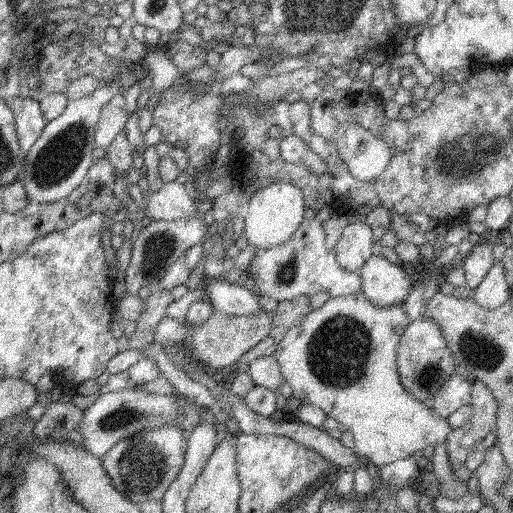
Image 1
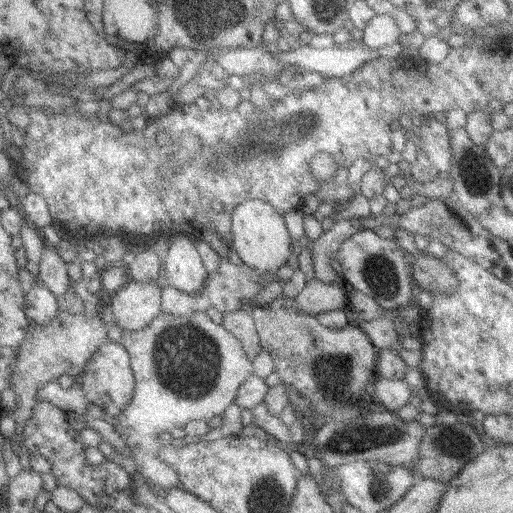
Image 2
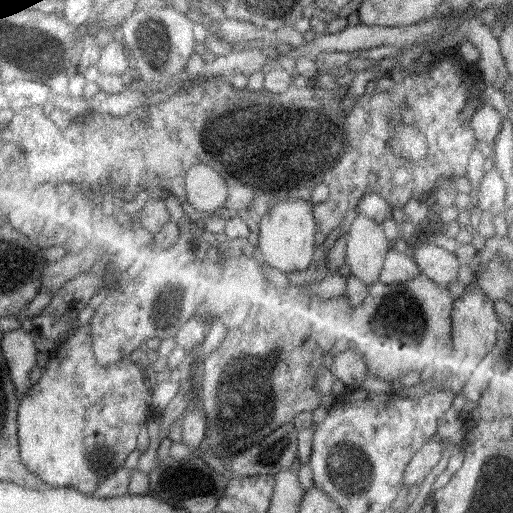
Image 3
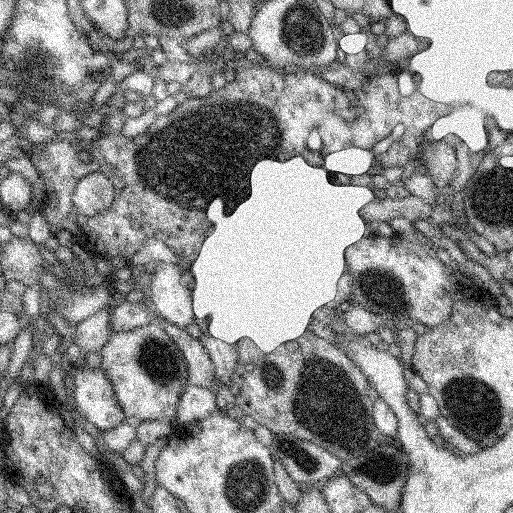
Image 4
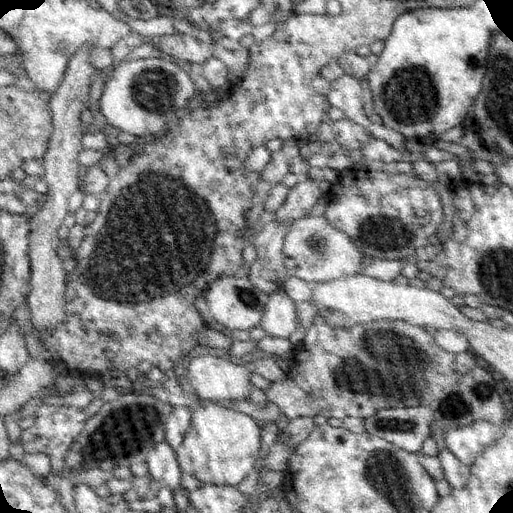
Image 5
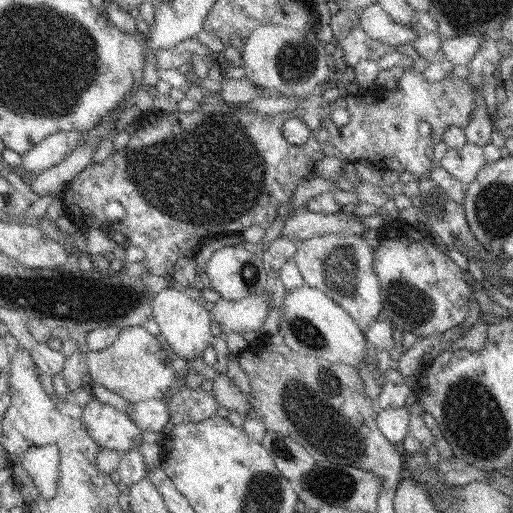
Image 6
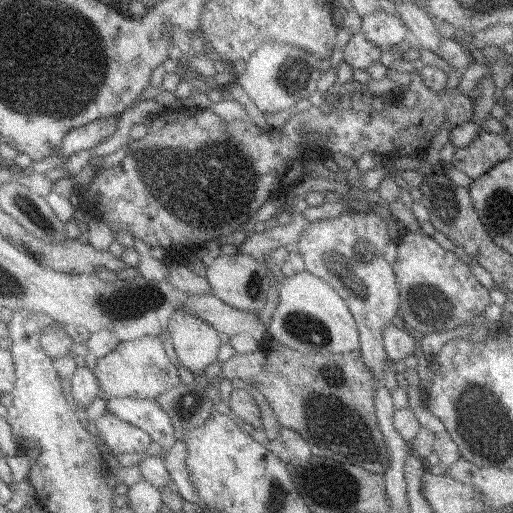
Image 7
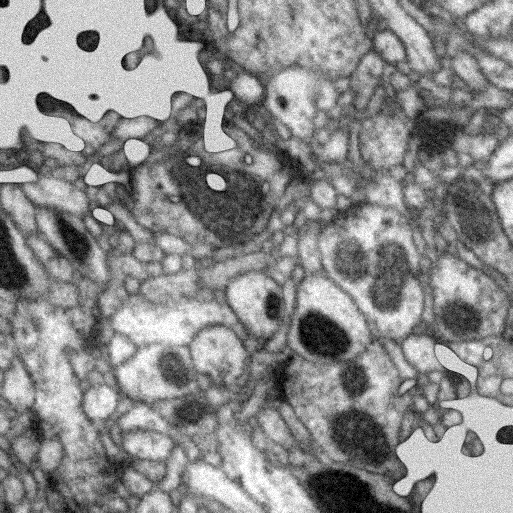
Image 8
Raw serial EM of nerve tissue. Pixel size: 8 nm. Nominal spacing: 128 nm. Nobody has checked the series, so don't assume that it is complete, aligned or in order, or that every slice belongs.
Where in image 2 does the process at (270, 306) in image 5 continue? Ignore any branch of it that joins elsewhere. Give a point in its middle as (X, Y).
(322, 252)

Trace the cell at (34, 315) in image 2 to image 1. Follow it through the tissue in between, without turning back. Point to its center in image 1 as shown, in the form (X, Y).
(493, 291)

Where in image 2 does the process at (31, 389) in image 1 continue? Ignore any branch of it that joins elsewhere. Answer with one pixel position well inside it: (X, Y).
(507, 430)

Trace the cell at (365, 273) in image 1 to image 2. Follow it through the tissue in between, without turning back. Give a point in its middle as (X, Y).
(135, 306)

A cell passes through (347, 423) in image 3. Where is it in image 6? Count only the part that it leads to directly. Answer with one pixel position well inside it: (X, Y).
(237, 494)

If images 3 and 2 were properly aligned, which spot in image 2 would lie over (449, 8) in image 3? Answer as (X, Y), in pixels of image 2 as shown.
(38, 80)

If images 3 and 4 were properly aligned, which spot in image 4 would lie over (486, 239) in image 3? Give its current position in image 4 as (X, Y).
(46, 309)

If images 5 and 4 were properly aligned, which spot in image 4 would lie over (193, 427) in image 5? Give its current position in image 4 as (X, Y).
(131, 336)

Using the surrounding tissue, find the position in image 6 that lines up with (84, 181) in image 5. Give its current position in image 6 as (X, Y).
(188, 75)

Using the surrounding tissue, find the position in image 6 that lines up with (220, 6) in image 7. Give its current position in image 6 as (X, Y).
(217, 7)

